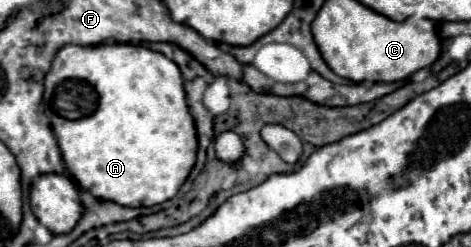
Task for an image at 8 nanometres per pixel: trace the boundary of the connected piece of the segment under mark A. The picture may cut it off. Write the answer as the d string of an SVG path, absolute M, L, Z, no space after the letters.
M99 44L99 46L63 46L55 60L51 70L45 76L45 94L43 94L43 112L47 120L51 122L51 128L57 136L63 162L67 170L73 174L73 178L79 182L83 190L89 190L99 200L111 200L115 204L139 208L139 206L155 206L165 200L171 200L183 182L187 180L196 162L197 154L197 130L193 116L189 114L185 96L183 96L183 76L179 76L179 68L175 68L175 62L165 58L161 52L153 52L145 46L133 46L133 44Z

